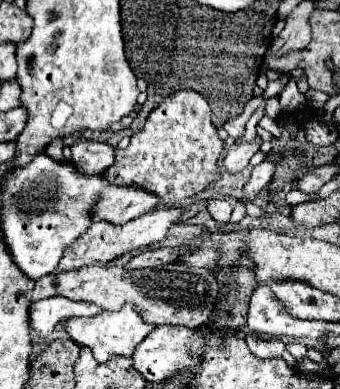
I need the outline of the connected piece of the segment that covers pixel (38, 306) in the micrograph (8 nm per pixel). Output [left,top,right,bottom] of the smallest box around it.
[31,297,103,337]

